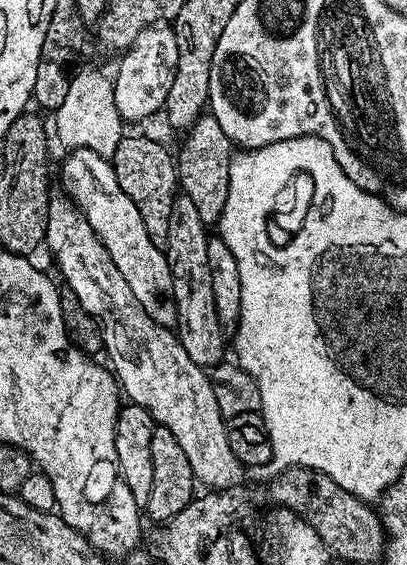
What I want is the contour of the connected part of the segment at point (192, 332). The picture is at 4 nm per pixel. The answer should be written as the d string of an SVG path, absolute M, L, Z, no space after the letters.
M178 192L175 203L171 207L171 219L167 227L167 247L164 252L169 258L171 275L173 276L173 292L177 299L175 332L183 343L183 351L187 351L187 355L191 355L192 361L202 367L219 365L227 357L227 353L225 353L227 333L221 327L222 318L215 311L215 291L211 283L211 271L207 267L207 243L209 239L210 234L207 232L203 219L199 219L199 210L195 208L195 203L191 203L191 199L187 199L185 193Z

